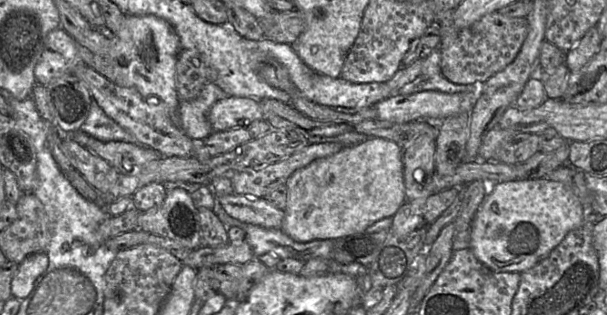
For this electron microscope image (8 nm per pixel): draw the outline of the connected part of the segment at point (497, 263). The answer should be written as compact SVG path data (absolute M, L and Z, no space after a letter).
M546 177L498 182L478 208L470 228L469 249L475 257L494 272L522 273L547 257L566 234L585 224L584 207L565 184Z

